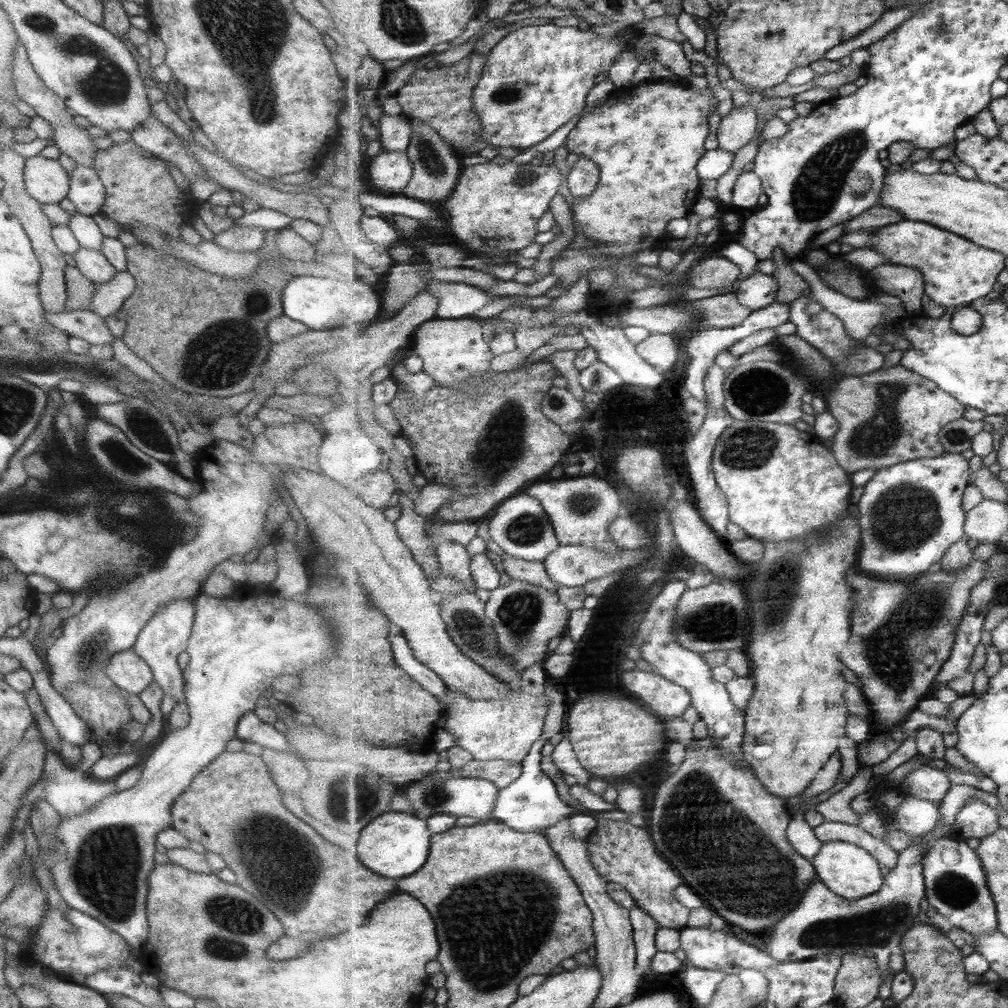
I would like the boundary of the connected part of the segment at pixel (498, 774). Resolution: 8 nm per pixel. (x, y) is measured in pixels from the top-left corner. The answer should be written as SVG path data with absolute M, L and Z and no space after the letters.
M474 760L464 769L460 770L461 776L466 778L481 778L492 781L498 788L508 788L512 782L523 775L524 768L520 762L508 760Z

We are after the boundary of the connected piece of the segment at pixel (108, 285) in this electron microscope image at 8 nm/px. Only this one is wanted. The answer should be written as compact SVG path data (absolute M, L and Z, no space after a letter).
M117 272L108 282L96 286L91 302L91 310L94 314L106 318L122 309L123 302L135 292L136 282L127 272Z

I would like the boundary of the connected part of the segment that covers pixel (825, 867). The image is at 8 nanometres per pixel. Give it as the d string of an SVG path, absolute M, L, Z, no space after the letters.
M834 840L825 844L813 863L819 872L819 878L832 891L850 901L876 895L883 890L886 883L881 862L875 856L872 856L868 849L848 841Z

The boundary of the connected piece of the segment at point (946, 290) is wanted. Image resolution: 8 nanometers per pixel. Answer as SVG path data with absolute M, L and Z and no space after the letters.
M903 220L879 229L869 244L893 265L919 269L926 277L926 292L932 300L951 308L971 306L975 300L995 293L1000 272L1006 269L1006 255L927 221Z

